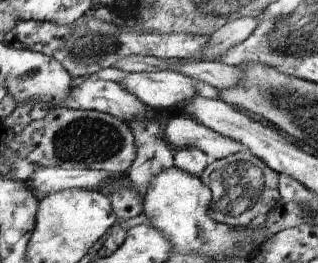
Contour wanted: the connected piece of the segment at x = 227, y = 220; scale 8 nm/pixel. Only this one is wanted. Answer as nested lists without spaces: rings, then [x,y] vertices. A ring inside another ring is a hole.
[[[251,152],[236,153],[221,160],[213,160],[201,178],[213,191],[210,215],[216,223],[236,228],[248,227],[282,203],[278,190],[280,173],[275,172],[264,160]]]

